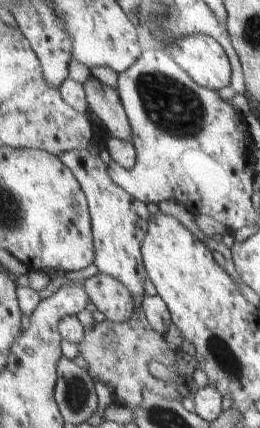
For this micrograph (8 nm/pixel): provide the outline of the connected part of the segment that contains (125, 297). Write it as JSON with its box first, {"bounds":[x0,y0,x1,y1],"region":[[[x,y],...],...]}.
{"bounds":[85,271,135,323],"region":[[[99,271],[85,280],[85,286],[91,302],[107,320],[115,323],[129,321],[135,308],[131,290],[115,276]]]}

